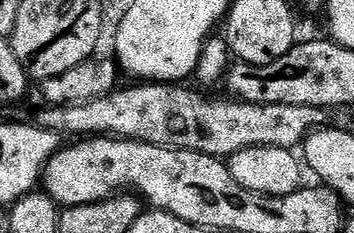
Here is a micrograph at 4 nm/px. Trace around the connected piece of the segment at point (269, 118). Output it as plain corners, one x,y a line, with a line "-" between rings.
135,82
132,88
116,87
115,91
101,98
87,100
84,104
60,104
47,106
33,117
38,127
55,132
60,138
111,138
141,140
158,144
160,148
180,148
197,154
209,154
230,158
241,150
257,146
298,149
308,135
320,128
328,127
328,109
313,106
285,106
284,104
244,104
235,98
210,100
203,92
194,92
191,86
180,86
175,82

